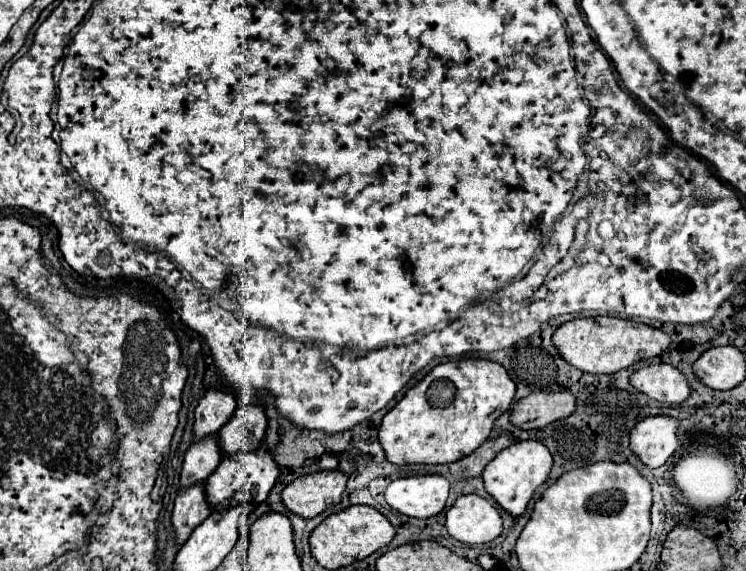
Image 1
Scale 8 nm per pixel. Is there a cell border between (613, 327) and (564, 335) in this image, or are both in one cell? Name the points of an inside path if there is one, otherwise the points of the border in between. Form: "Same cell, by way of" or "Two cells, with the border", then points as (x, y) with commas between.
Same cell, by way of (578, 344)

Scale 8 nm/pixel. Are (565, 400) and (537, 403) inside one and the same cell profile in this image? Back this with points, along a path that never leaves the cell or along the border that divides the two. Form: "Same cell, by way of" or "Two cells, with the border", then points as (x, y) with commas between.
Same cell, by way of (551, 406)

